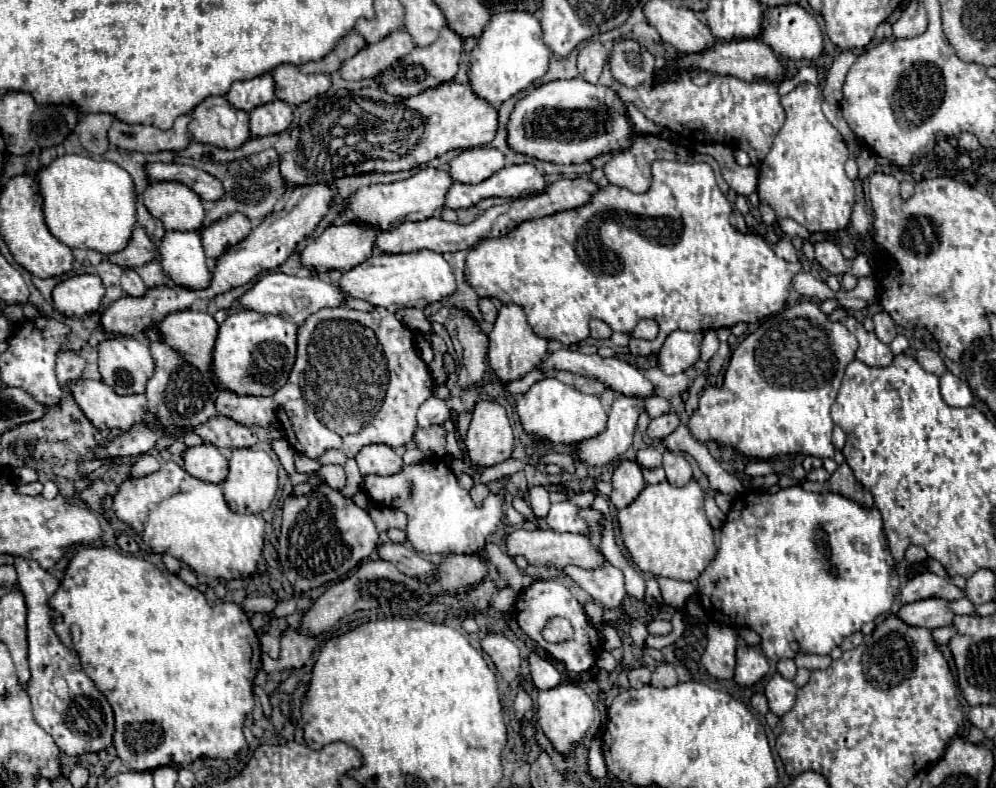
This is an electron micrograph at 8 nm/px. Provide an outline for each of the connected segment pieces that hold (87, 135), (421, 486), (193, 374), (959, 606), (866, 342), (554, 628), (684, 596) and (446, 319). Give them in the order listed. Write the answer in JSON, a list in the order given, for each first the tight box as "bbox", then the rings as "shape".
[{"bbox":[75,114,113,156],"shape":[[[85,114],[79,118],[75,126],[75,134],[81,140],[81,146],[93,154],[93,156],[103,156],[109,148],[109,138],[107,130],[113,122],[111,114]]]},{"bbox":[363,460,503,554],"shape":[[[425,460],[421,464],[403,466],[403,472],[397,472],[395,476],[363,476],[363,490],[369,494],[373,504],[381,504],[387,508],[399,508],[407,514],[407,540],[413,544],[417,552],[427,554],[453,554],[453,552],[479,552],[483,550],[485,542],[491,538],[491,534],[497,530],[497,526],[503,520],[503,500],[499,494],[489,494],[481,508],[477,508],[469,496],[467,490],[463,490],[451,472],[451,468],[443,460]]]},{"bbox":[147,328,219,428],"shape":[[[155,328],[147,332],[149,336],[149,348],[155,358],[155,374],[147,382],[147,408],[157,416],[161,428],[195,428],[199,424],[205,424],[211,416],[217,414],[215,410],[215,398],[219,388],[211,382],[211,378],[197,370],[195,366],[187,364],[173,348],[161,342]]]},{"bbox":[951,598,975,616],"shape":[[[963,598],[963,600],[953,600],[953,602],[951,602],[951,612],[955,612],[955,614],[971,614],[971,616],[975,616],[973,602],[967,600],[967,598]]]},{"bbox":[839,314,893,366],"shape":[[[841,314],[839,318],[841,324],[847,326],[847,330],[857,338],[859,348],[857,348],[857,358],[869,366],[889,366],[893,362],[893,352],[889,350],[887,344],[877,340],[873,332],[867,332],[859,320],[851,314]]]},{"bbox":[543,618,573,642],"shape":[[[553,618],[543,630],[543,638],[549,642],[563,642],[573,636],[573,628],[565,618]]]},{"bbox":[657,578,695,612],"shape":[[[657,578],[661,586],[661,596],[665,604],[673,606],[675,610],[685,612],[685,604],[689,596],[695,592],[695,586],[691,582],[681,582],[681,580],[671,580],[671,578]]]},{"bbox":[429,306,487,390],"shape":[[[441,306],[429,322],[439,322],[447,328],[459,360],[457,384],[463,390],[473,390],[483,384],[487,370],[487,334],[481,326],[457,308]]]}]

